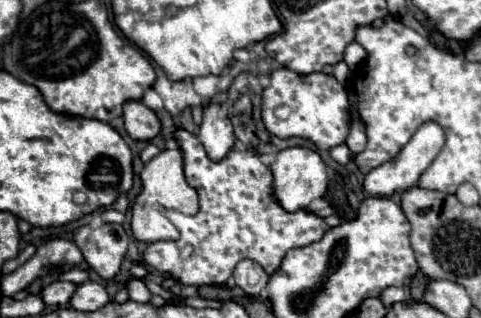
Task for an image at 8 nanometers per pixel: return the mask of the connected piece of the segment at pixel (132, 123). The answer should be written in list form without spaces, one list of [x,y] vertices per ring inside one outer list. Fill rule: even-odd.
[[[128,100],[124,104],[124,126],[134,140],[150,140],[160,132],[160,120],[142,100]]]

